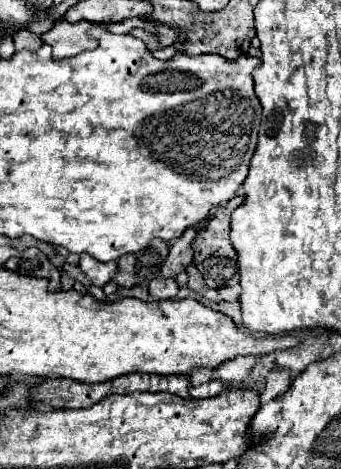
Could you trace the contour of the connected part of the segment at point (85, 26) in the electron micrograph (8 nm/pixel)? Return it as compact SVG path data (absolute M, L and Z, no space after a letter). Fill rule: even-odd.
M56 22L50 32L42 36L46 44L52 46L52 56L58 58L70 58L76 56L82 50L92 50L98 46L98 40L90 36L90 22Z

